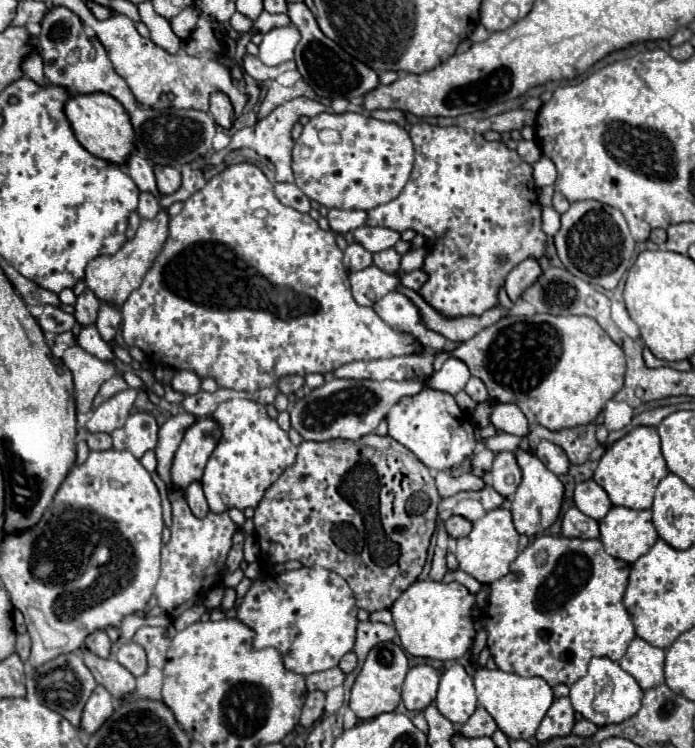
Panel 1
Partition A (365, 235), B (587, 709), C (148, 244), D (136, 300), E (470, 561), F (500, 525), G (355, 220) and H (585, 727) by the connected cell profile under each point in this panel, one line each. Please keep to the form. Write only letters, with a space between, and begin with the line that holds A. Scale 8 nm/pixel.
A
B
C
D
E F
G
H

